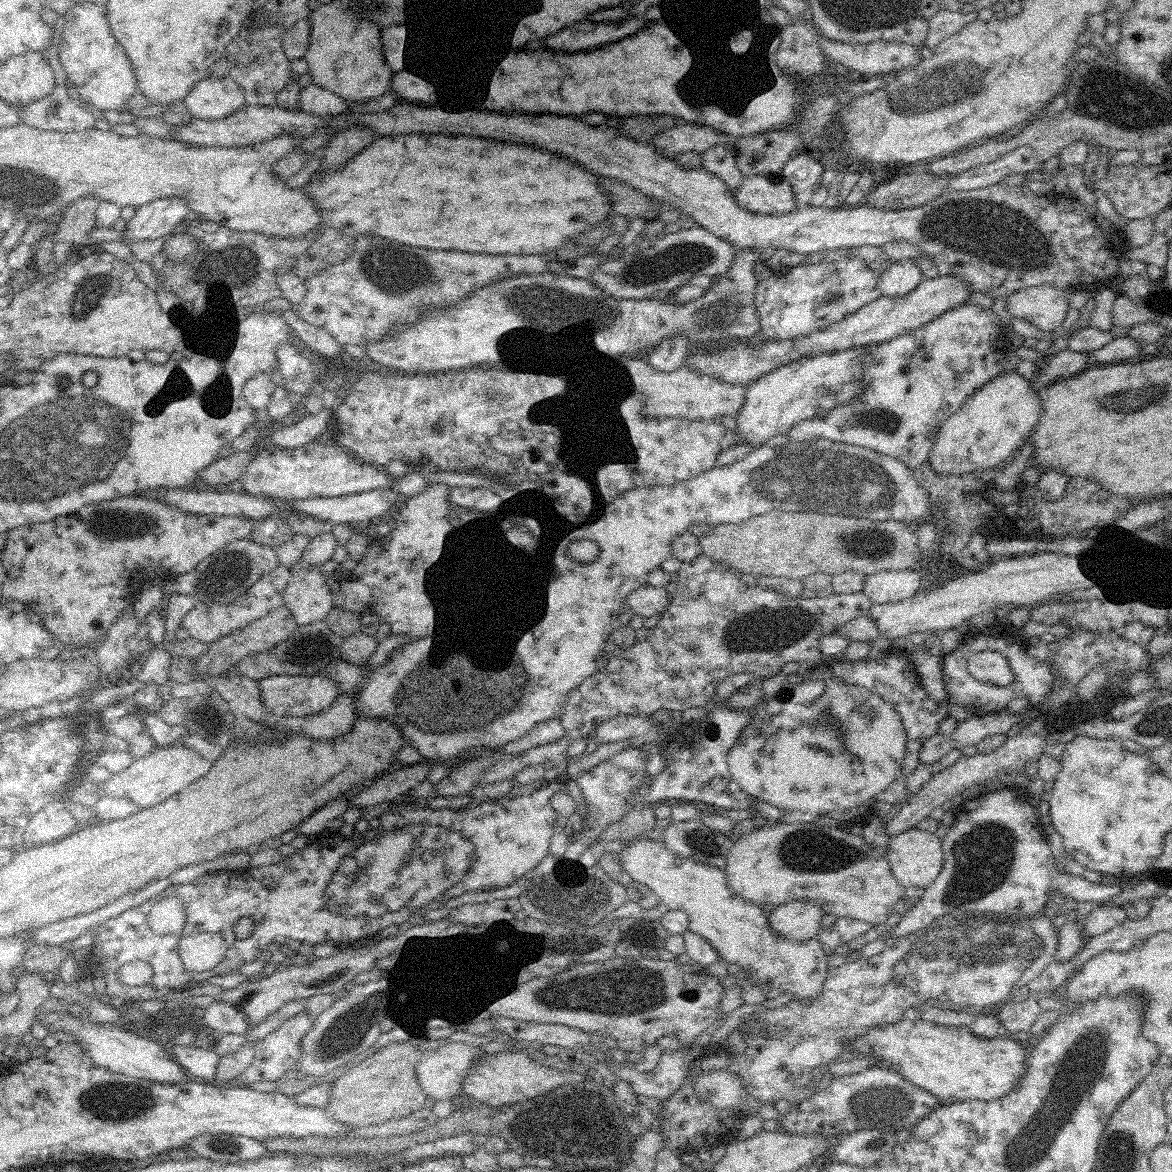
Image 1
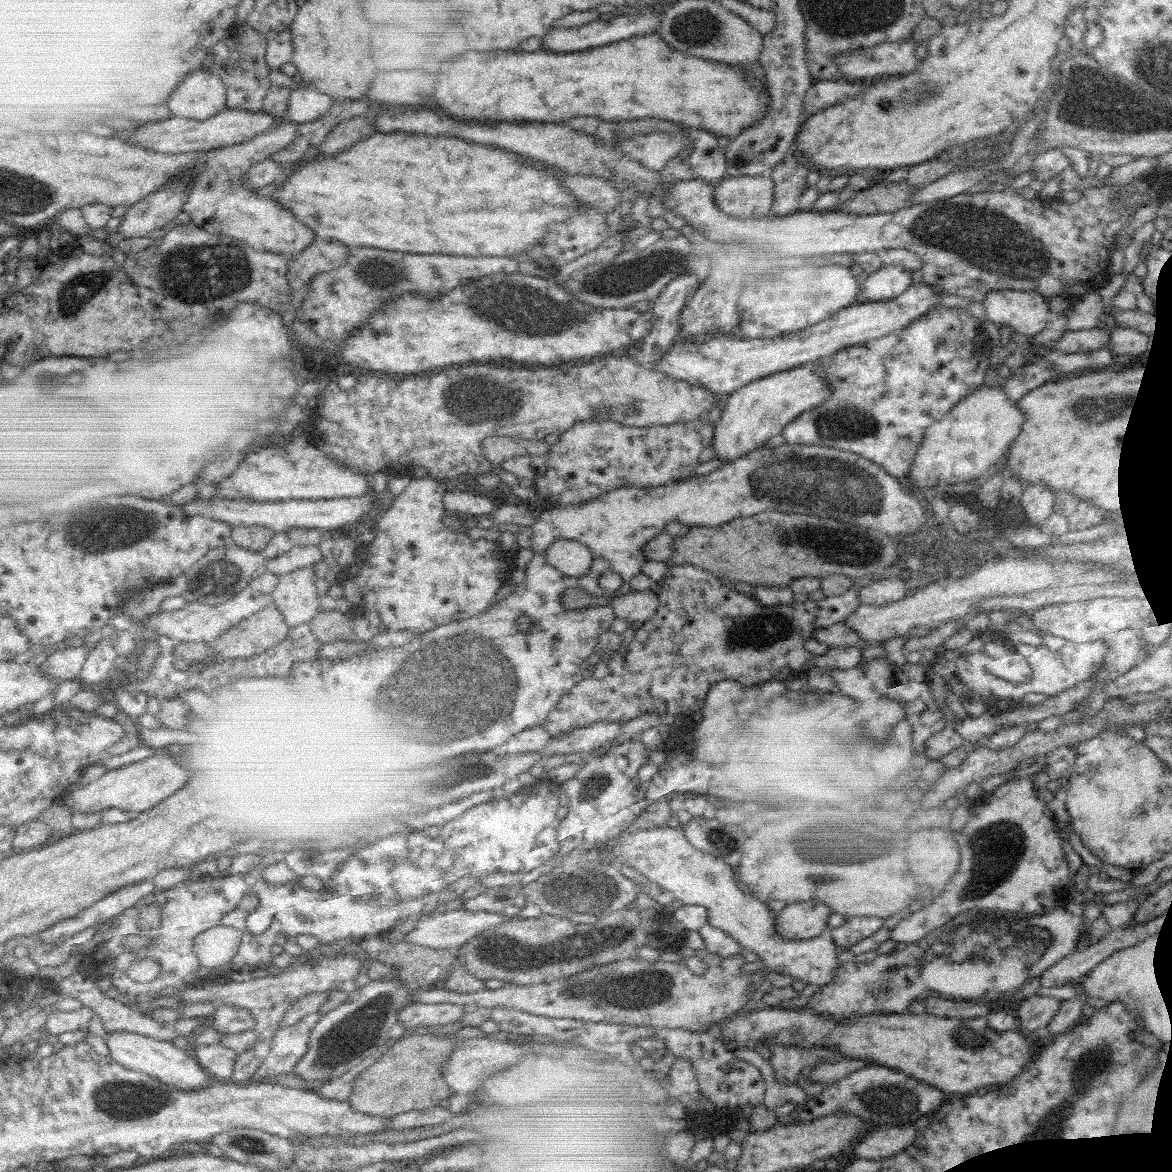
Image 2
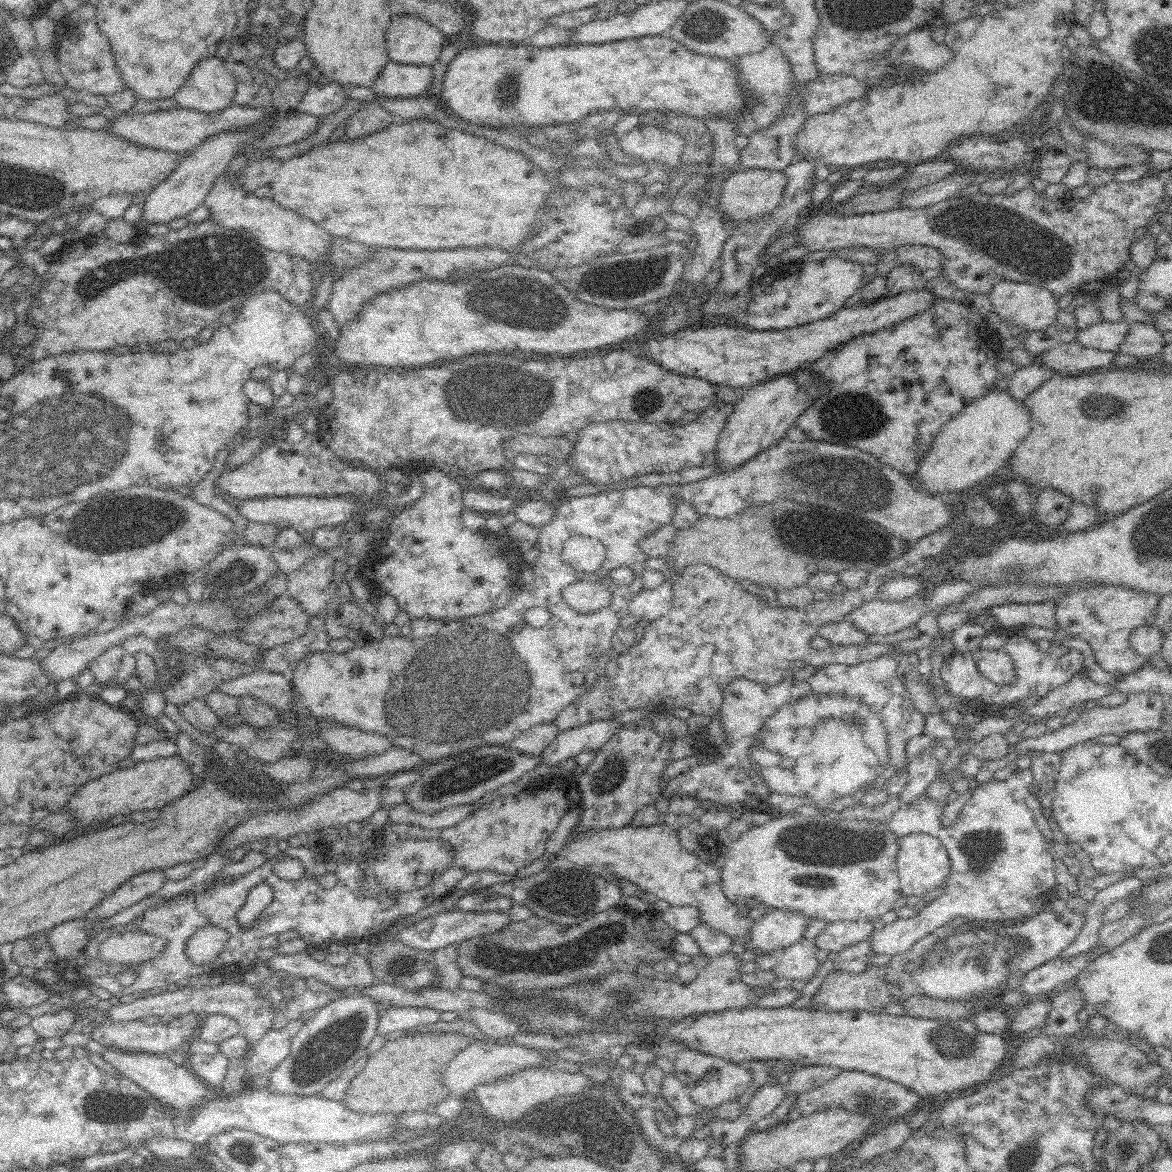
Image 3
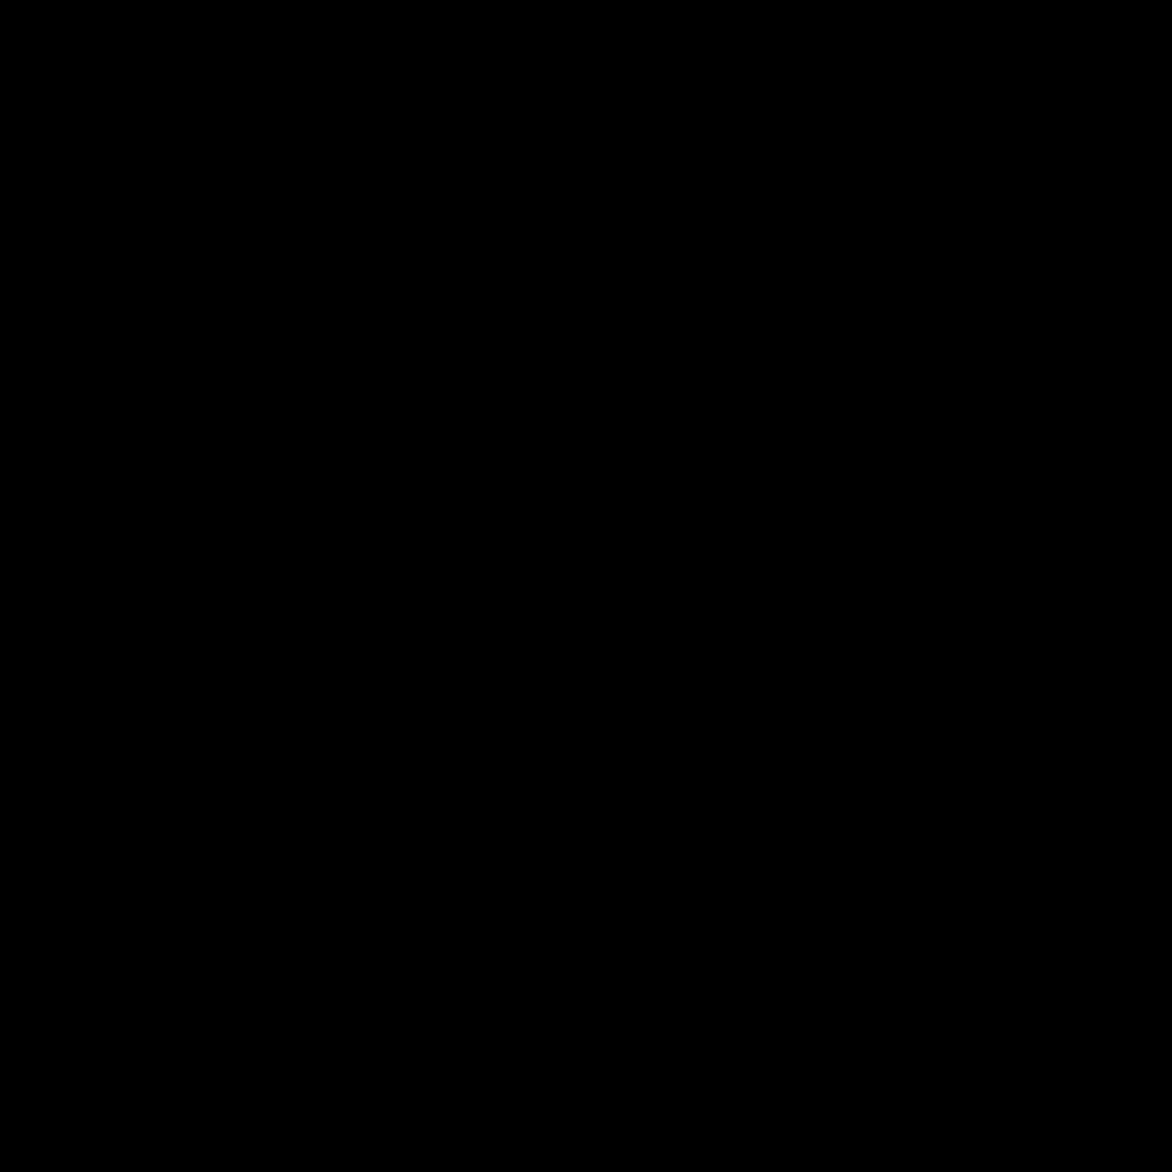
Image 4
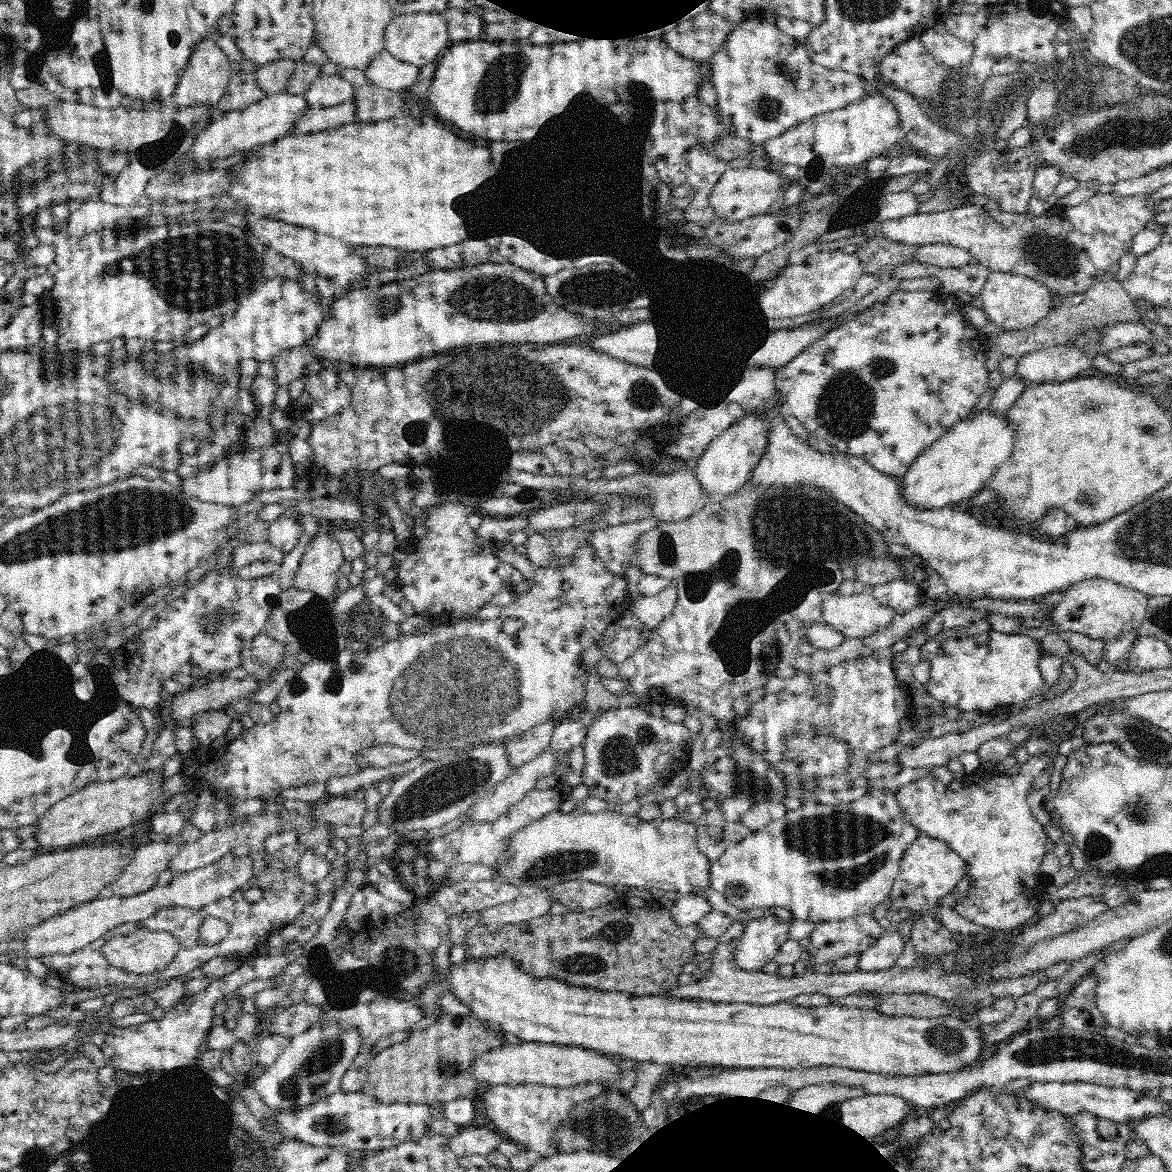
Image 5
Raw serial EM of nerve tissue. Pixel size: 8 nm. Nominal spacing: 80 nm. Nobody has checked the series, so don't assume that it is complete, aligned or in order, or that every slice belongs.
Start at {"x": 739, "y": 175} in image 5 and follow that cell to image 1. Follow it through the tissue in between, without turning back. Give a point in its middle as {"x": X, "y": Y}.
{"x": 770, "y": 194}

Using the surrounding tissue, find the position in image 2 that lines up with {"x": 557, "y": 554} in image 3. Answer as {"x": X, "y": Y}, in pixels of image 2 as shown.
{"x": 543, "y": 558}

